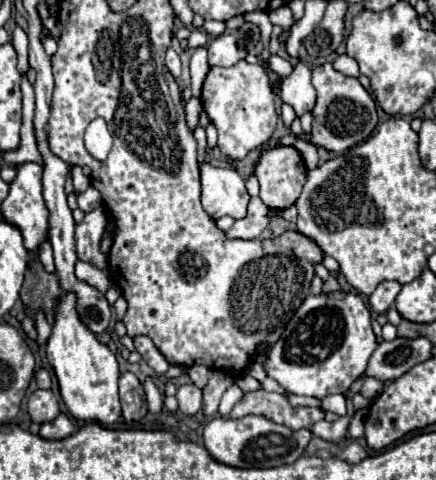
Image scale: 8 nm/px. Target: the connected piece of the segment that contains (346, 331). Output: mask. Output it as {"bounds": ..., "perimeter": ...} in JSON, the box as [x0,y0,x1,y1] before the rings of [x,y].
{"bounds":[265,292,377,398],"perimeter":[[[333,292],[307,296],[299,306],[291,322],[285,326],[279,342],[267,350],[269,360],[265,362],[265,370],[271,378],[275,378],[287,392],[301,396],[325,398],[329,394],[345,394],[355,378],[359,378],[369,362],[369,356],[377,348],[377,336],[371,328],[371,314],[359,294],[351,292]]]}

